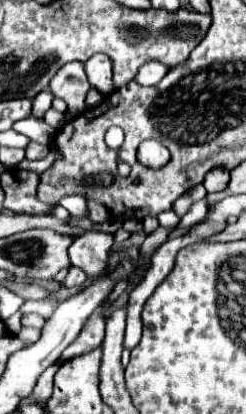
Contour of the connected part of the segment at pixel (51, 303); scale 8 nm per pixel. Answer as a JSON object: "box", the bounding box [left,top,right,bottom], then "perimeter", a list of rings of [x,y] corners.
{"box":[19,297,59,319],"perimeter":[[[53,297],[39,299],[39,301],[33,301],[33,299],[29,299],[29,301],[25,301],[21,305],[19,310],[22,314],[37,313],[44,319],[49,319],[58,305],[59,301],[57,301],[57,299],[53,299]]]}

